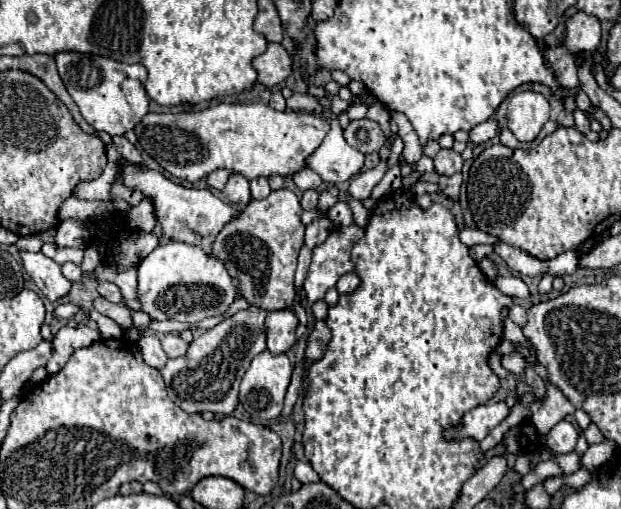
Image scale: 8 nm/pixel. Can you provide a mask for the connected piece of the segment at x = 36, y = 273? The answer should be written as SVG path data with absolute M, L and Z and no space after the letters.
M20 250L20 258L24 264L24 270L34 280L34 284L44 292L48 300L54 302L70 292L72 282L64 278L64 274L60 272L60 264L56 264L42 252Z

